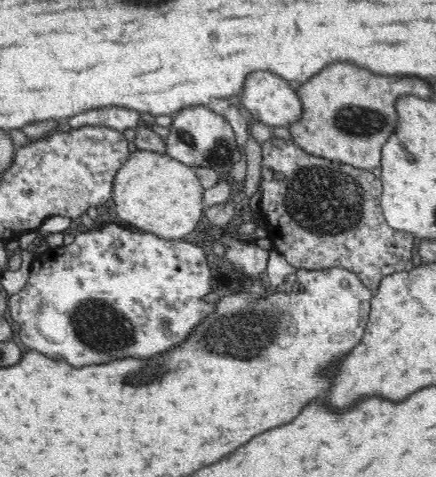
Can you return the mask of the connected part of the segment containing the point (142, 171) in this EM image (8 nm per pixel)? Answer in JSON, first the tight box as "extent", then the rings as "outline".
{"extent":[113,151,205,243],"outline":[[[137,151],[137,153],[133,153],[131,161],[127,157],[127,163],[121,165],[121,169],[117,171],[117,175],[113,179],[113,201],[115,201],[115,209],[117,209],[119,217],[131,229],[147,231],[147,233],[157,235],[167,241],[187,243],[189,237],[197,229],[203,229],[203,223],[205,223],[203,221],[205,219],[203,195],[205,195],[205,189],[191,167],[187,167],[185,163],[179,163],[177,159],[173,159],[169,155],[159,155],[159,153],[151,153],[151,151]]]}

